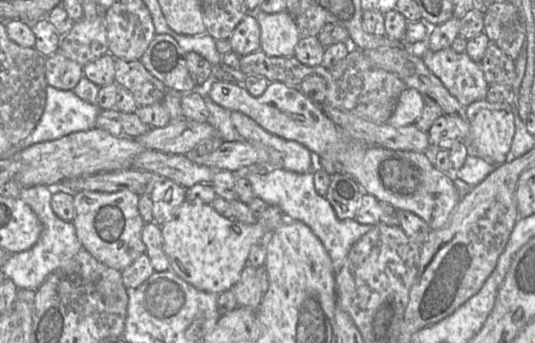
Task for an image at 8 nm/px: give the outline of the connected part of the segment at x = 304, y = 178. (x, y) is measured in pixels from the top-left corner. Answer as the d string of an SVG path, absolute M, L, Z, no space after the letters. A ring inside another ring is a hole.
M274 167L265 175L249 173L247 179L255 197L261 198L267 205L278 206L286 219L301 221L313 231L329 254L335 270L342 266L351 246L373 227L370 224L360 224L355 219L338 219L326 197L316 192L313 171L296 173Z

